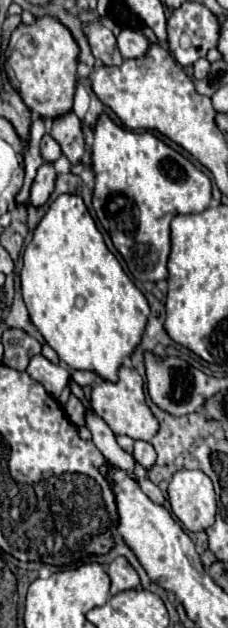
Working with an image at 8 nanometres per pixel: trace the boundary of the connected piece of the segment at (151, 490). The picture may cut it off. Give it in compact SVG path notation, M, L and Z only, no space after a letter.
M136 479L136 483L140 485L140 489L154 501L154 503L158 503L158 505L162 505L164 503L164 495L162 495L162 491L160 491L160 487L158 485L154 485L150 479L144 479L144 481L140 481L140 479Z

